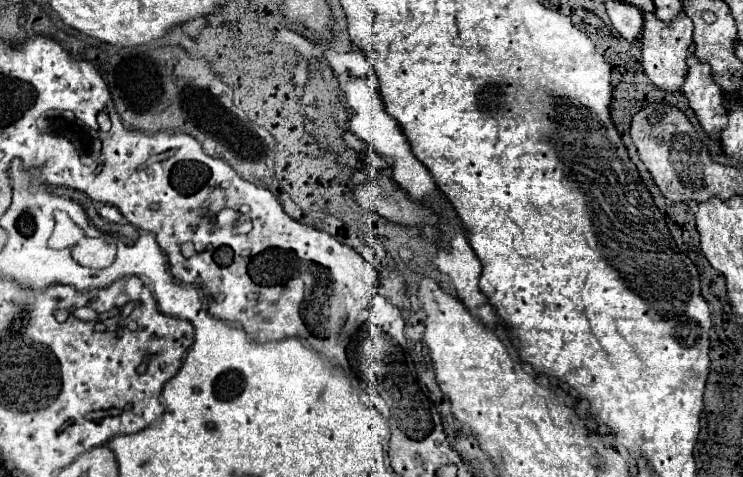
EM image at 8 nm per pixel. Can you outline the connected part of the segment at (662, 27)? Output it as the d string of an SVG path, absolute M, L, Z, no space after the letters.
M642 10L642 66L644 72L648 74L648 78L662 90L674 92L680 90L680 86L684 84L684 76L686 76L686 54L688 48L692 46L692 20L680 12L680 16L676 16L672 22L662 22L658 20L652 12L644 12Z

